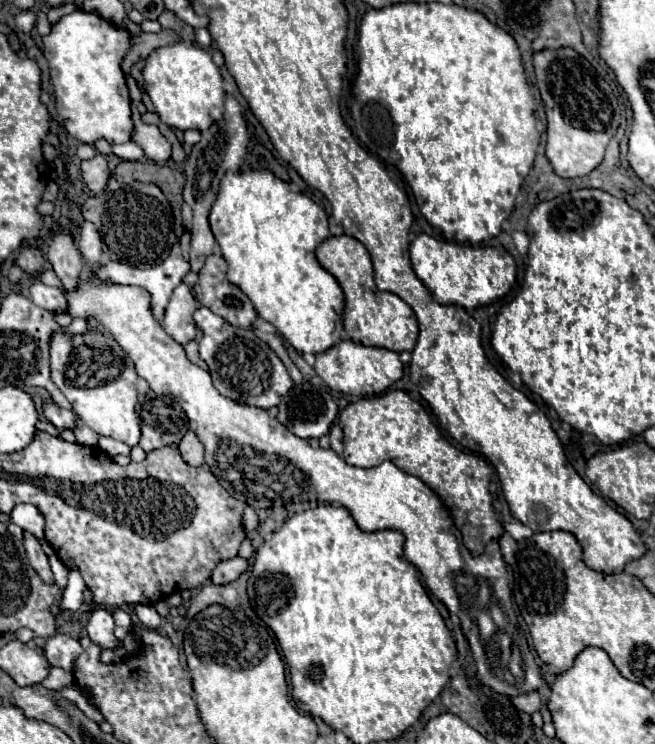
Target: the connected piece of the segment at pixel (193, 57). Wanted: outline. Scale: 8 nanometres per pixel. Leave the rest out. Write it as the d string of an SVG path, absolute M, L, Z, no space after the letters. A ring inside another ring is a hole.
M176 42L158 48L150 54L144 66L146 92L152 98L156 112L164 124L176 130L208 130L224 114L224 88L222 74L212 62L210 54L190 42Z

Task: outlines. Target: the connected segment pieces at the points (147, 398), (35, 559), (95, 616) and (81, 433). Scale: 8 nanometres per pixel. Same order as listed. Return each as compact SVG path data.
M148 392L140 396L140 418L142 418L142 440L144 452L156 448L174 446L188 432L186 412L172 398Z
M24 532L24 548L26 548L26 554L28 554L28 562L30 562L32 568L40 574L40 578L42 578L44 582L52 582L54 576L52 576L52 570L50 570L48 558L46 558L46 554L42 552L38 540L36 540L30 532Z
M94 606L90 610L86 632L102 648L118 646L118 642L114 638L114 618L106 606Z
M76 416L76 428L74 428L74 434L76 434L76 442L82 444L82 446L94 446L98 442L98 434L92 432L78 416Z

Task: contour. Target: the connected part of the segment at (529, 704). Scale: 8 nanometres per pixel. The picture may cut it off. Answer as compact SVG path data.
M538 692L512 696L512 698L510 698L510 702L512 702L518 710L522 710L522 712L526 712L526 714L532 714L532 712L540 710L540 696L538 696Z

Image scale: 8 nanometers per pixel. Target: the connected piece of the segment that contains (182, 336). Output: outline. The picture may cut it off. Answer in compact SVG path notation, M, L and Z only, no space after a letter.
M184 282L178 284L174 288L170 304L166 308L162 328L182 346L190 340L194 340L194 336L196 336L196 322L192 320L192 314L196 312L196 308L198 308L198 302L192 296L192 288Z

